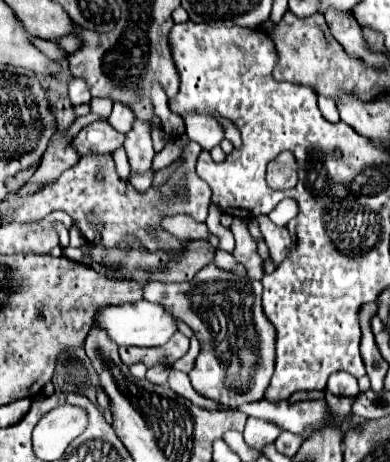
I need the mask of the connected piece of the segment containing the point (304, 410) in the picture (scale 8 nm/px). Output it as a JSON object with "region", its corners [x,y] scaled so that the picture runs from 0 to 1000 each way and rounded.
{"region":[[[672,861],[662,870],[621,874],[621,883],[590,883],[574,874],[559,874],[559,887],[615,887],[631,900],[692,909],[754,939],[774,939],[785,922],[800,922],[800,931],[815,931],[841,909],[841,879],[831,866],[779,866],[754,874],[744,874],[738,866],[723,866],[703,874]]]}

